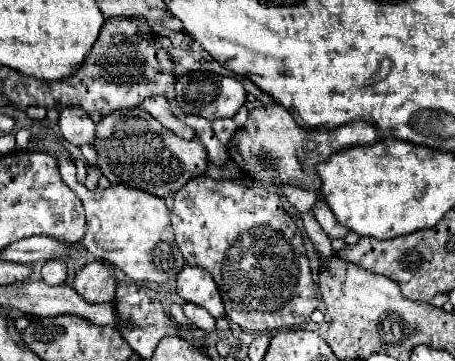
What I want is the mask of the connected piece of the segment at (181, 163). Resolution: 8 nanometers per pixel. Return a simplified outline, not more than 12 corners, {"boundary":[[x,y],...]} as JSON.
{"boundary":[[148,112],[98,124],[100,172],[158,198],[208,168]]}

